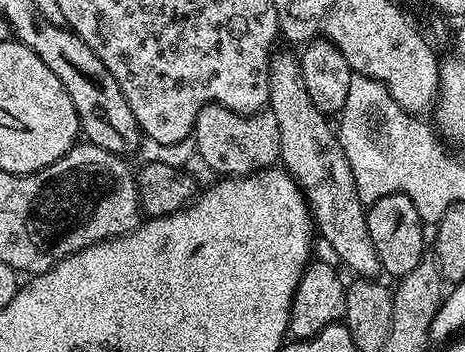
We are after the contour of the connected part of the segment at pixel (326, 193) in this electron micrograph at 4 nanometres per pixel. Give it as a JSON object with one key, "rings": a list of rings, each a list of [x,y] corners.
{"rings":[[[274,52],[269,59],[269,103],[268,112],[275,115],[279,122],[279,143],[281,144],[280,164],[285,171],[297,180],[297,185],[305,192],[305,202],[313,215],[313,223],[320,240],[331,243],[339,254],[341,265],[349,268],[357,277],[377,279],[383,270],[379,263],[379,255],[375,251],[375,243],[371,240],[371,231],[367,231],[366,206],[361,204],[355,175],[351,171],[351,163],[347,163],[347,155],[343,155],[343,147],[339,143],[334,126],[329,126],[330,118],[311,103],[311,94],[307,91],[307,83],[303,83],[303,71],[298,54]]]}

